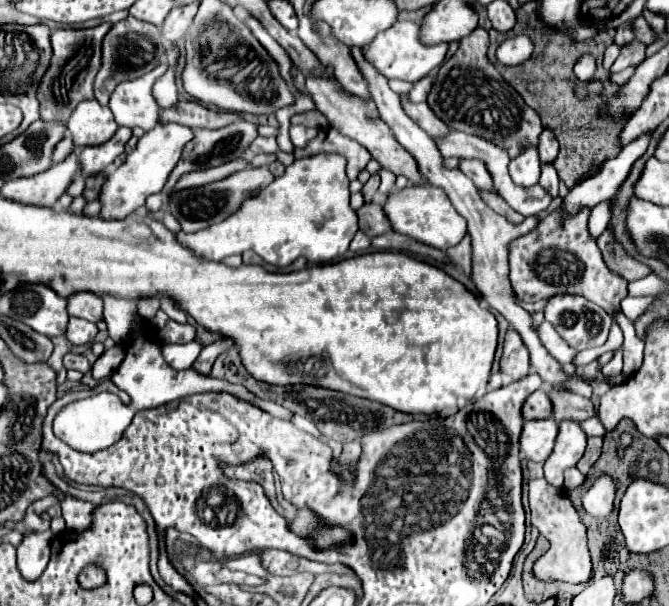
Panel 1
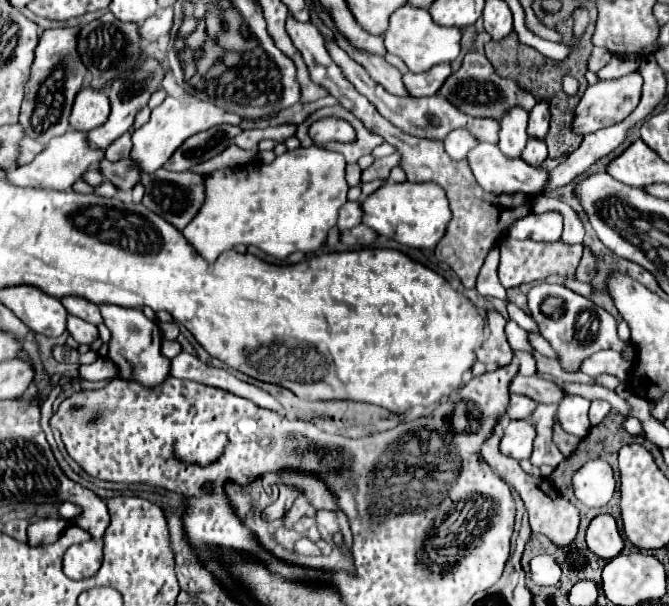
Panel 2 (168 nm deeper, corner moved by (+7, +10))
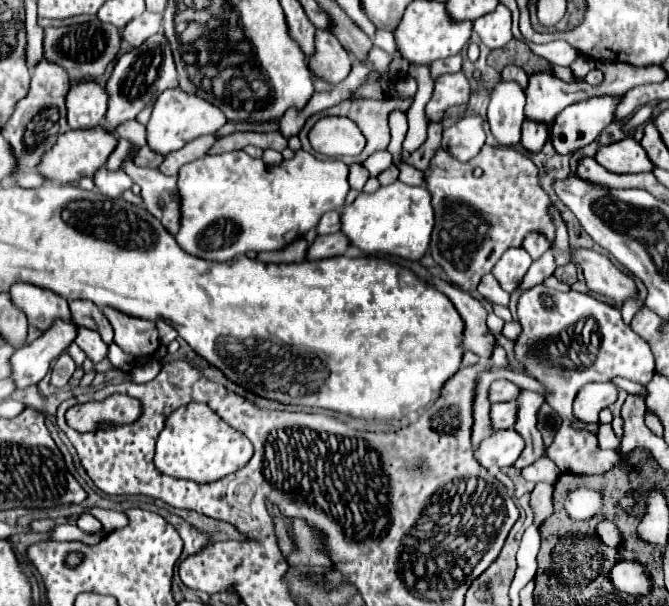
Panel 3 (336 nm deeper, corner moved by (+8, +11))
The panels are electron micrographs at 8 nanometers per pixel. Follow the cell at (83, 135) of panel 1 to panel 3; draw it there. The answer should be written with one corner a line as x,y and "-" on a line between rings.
86,80
72,84
66,96
70,128
98,126
104,120
106,102
108,102
108,94
98,82

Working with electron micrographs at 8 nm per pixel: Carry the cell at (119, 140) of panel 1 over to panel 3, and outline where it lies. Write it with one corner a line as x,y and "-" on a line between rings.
158,32
150,36
142,46
122,54
114,66
114,72
110,80
106,82
106,92
108,92
108,112
102,122
102,128
106,132
114,132
122,122
136,118
150,100
158,98
160,92
166,88
176,88
178,86
178,74
172,58
170,44
166,42
164,34

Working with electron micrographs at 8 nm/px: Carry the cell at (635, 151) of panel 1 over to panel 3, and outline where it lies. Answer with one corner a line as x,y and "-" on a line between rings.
534,230
534,232
528,232
528,234
526,234
522,246
524,246
524,250
526,250
534,260
538,260
538,258
550,248
550,242
548,242
548,238
546,238
542,232

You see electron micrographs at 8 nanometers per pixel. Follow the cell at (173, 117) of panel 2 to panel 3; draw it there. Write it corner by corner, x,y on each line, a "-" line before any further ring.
174,88
174,90
166,90
166,92
162,92
162,96
158,96
152,116
148,120
148,126
146,126
146,132
148,132
146,140
148,140
148,146
152,152
166,156
174,150
180,150
184,144
188,144
190,140
194,140
202,134
220,130
226,122
228,120
218,106
214,106
194,94
186,94
180,88

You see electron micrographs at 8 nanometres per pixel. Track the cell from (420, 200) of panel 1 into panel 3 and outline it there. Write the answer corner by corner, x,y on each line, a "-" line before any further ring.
394,182
390,186
378,188
374,194
360,192
360,196
342,210
342,232
350,238
352,246
372,256
386,254
416,262
428,250
432,228
432,196
424,186
408,186
402,182

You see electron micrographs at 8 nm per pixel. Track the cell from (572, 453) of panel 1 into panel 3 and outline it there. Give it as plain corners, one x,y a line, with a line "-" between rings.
612,382
586,384
574,398
574,416
584,422
598,422
598,412
616,400
618,392

